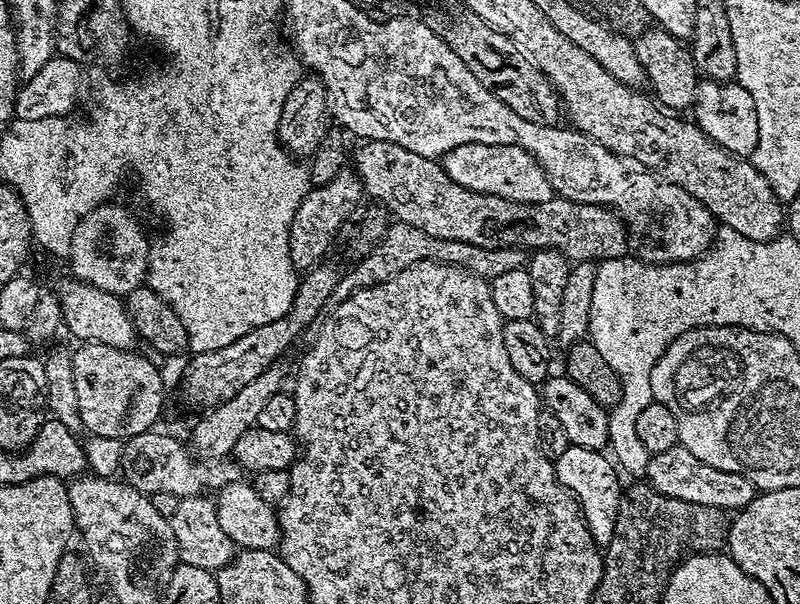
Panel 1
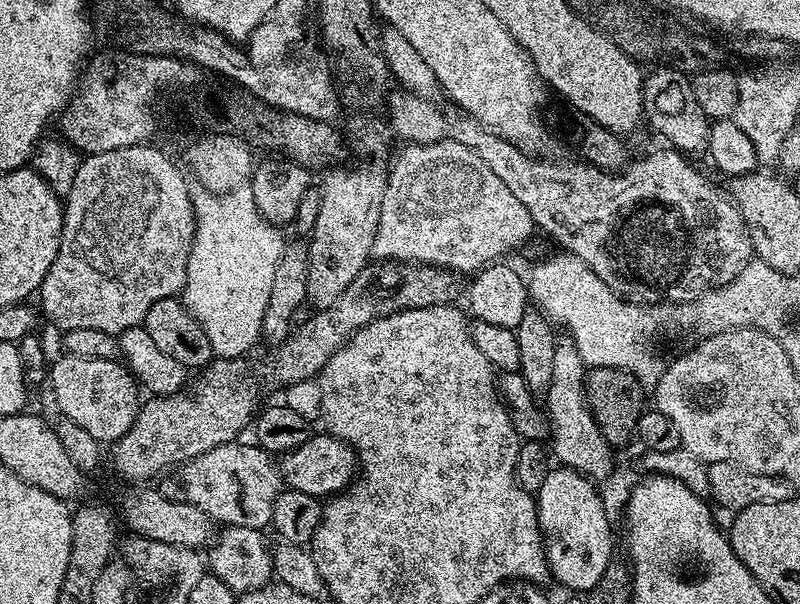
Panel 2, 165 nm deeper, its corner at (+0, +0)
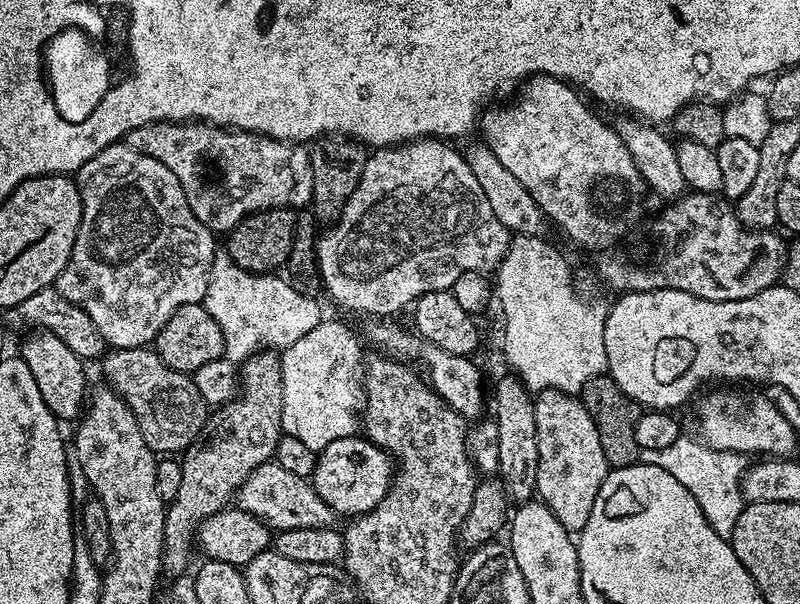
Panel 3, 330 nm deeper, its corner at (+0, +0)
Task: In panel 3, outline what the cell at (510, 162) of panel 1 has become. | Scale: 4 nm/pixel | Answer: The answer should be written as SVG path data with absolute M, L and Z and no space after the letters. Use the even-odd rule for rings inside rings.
M425 138L422 140L409 140L399 146L376 150L365 159L364 170L360 175L358 186L354 194L344 204L344 208L336 217L328 233L319 237L316 245L316 260L320 263L320 279L325 293L329 292L338 303L352 312L365 312L368 318L388 318L392 312L400 312L404 307L415 305L420 297L431 292L447 292L458 278L467 272L484 272L495 269L504 261L510 243L510 233L506 226L499 222L491 210L489 202L470 166L464 161L463 155L451 148L451 143L443 142L438 138Z

